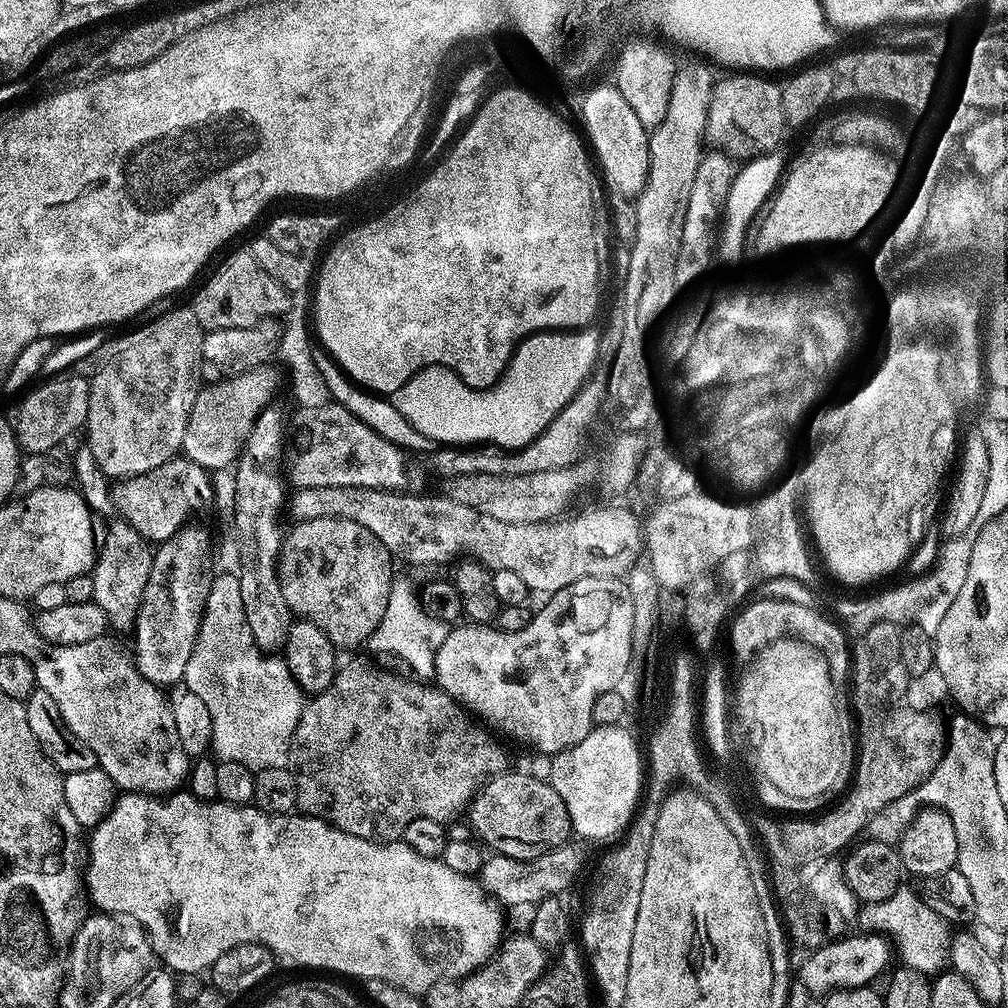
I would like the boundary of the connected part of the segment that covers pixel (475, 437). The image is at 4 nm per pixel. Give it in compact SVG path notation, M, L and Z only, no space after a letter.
M589 326L579 330L549 330L521 340L503 376L491 388L471 388L450 368L424 368L415 372L390 401L415 430L437 445L488 445L500 450L525 448L546 430L549 422L593 375L596 351L600 348L594 329Z

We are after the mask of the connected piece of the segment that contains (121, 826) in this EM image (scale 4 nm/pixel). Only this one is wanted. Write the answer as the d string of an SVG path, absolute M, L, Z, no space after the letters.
M177 790L171 794L165 794L161 797L147 796L145 792L125 792L117 795L116 802L111 810L106 814L104 821L97 828L91 829L90 835L86 840L86 896L89 901L92 900L97 904L99 911L104 914L115 914L120 918L127 918L129 921L135 922L143 928L144 933L148 936L148 941L152 943L152 950L155 959L159 961L163 967L171 970L176 974L200 974L211 969L214 962L218 962L218 958L222 954L226 954L226 950L234 950L234 946L242 946L243 944L261 944L266 946L273 954L281 961L293 960L296 964L301 964L304 968L325 968L328 972L341 972L344 976L361 976L364 982L370 980L385 980L399 988L405 988L408 992L423 994L426 990L430 990L430 986L434 986L434 982L442 982L443 980L461 981L465 976L472 972L476 972L487 964L493 956L496 955L502 941L505 939L506 931L504 932L504 912L497 901L493 900L483 887L473 877L463 876L462 874L454 874L454 870L450 870L450 866L446 866L443 859L426 858L422 854L418 854L414 850L410 850L410 846L406 846L402 842L377 842L374 840L363 840L354 834L346 834L342 830L338 830L326 820L321 820L319 816L306 816L303 814L289 814L286 816L268 816L260 811L255 806L246 804L226 804L223 800L217 798L211 802L205 802L196 799L191 792L187 790Z

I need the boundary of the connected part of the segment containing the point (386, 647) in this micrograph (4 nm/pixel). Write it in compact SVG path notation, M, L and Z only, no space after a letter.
M396 578L392 582L390 602L386 602L386 614L382 614L382 622L378 622L378 626L374 630L370 648L376 652L393 652L394 655L401 656L408 663L409 670L407 669L407 671L415 679L428 682L435 677L436 651L442 646L449 631L449 625L445 624L443 620L436 620L424 612L417 589L415 587L412 589L411 582Z

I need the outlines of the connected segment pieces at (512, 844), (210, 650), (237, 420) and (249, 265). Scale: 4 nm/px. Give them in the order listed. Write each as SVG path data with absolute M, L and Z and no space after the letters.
M509 770L492 777L472 797L466 817L476 831L475 839L485 849L510 858L533 860L569 843L573 830L570 814L566 814L566 806L551 783L524 772Z
M220 572L213 579L182 684L206 702L212 723L211 751L220 760L242 762L253 770L283 768L289 763L288 744L306 693L294 682L284 659L265 654L256 645L242 614L240 578L235 572Z
M272 366L251 368L217 384L205 383L196 394L194 410L184 435L183 455L205 470L231 469L244 448L244 441L254 427L259 414L273 403L280 388L280 376Z
M244 250L244 252L230 253L213 270L212 277L197 290L196 297L190 300L190 307L194 310L202 327L213 332L214 330L230 330L238 326L254 326L263 320L283 317L290 308L288 300L290 300L290 293L282 286L278 286L278 282L274 282L274 278L270 278L270 274L266 274L266 270L262 270L262 266L258 266L258 262L254 262L251 251Z

